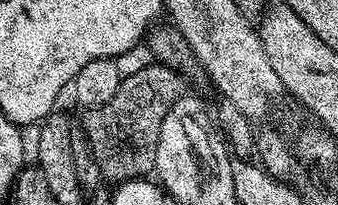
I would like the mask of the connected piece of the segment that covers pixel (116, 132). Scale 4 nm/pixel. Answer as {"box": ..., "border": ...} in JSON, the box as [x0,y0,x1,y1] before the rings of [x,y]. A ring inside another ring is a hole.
{"box":[80,65,187,182],"border":[[[149,65],[144,67],[144,71],[136,71],[136,75],[124,77],[116,95],[112,95],[108,103],[85,114],[87,117],[80,122],[80,128],[86,133],[92,155],[105,170],[107,182],[137,181],[154,173],[160,123],[164,123],[164,115],[168,115],[168,111],[172,111],[174,104],[187,92],[182,79],[181,72],[168,66]]]}

